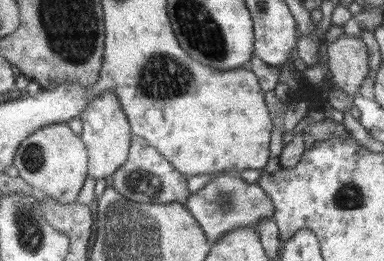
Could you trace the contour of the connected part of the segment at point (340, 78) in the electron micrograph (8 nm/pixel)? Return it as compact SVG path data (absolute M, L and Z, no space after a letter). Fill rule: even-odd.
M342 34L327 46L328 67L332 82L344 93L359 93L361 83L368 76L368 51L361 38Z

